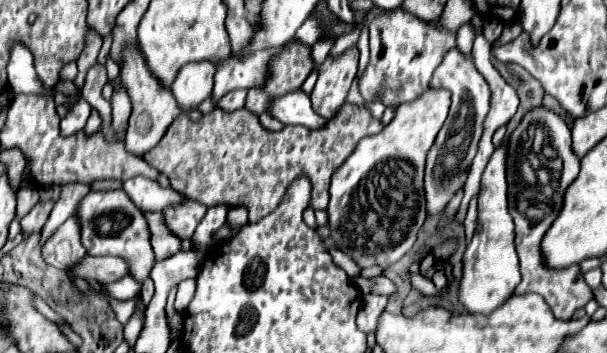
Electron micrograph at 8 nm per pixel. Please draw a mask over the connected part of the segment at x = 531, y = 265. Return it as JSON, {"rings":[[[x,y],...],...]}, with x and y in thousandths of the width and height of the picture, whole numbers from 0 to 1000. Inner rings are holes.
{"rings":[[[903,306],[873,312],[857,357],[840,380],[837,408],[837,595],[850,635],[850,714],[857,731],[860,799],[847,833],[883,827],[896,839],[916,907],[939,907],[952,873],[962,873],[972,844],[972,810],[962,799],[956,754],[936,754],[929,765],[903,765],[896,725],[890,720],[890,686],[903,657],[903,640],[919,618],[929,572],[932,533],[946,516],[956,482],[956,448],[939,414],[939,363],[929,340]]]}

